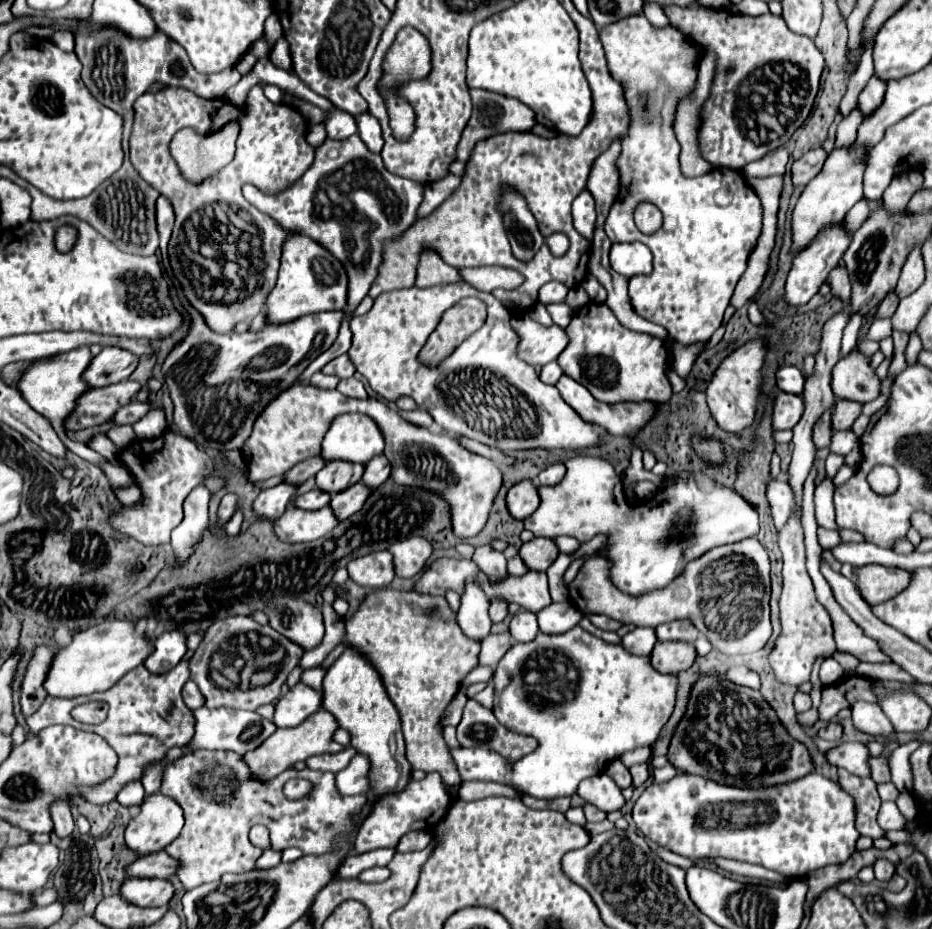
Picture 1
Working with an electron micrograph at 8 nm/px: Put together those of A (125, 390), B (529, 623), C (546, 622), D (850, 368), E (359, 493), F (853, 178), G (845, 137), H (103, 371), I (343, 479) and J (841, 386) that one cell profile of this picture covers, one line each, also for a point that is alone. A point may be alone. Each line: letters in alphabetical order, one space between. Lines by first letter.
A
B
C
D J
E
F
G
H
I

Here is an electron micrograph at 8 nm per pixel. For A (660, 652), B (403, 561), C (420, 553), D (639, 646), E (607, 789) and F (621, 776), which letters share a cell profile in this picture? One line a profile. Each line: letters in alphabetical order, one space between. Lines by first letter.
A
B C
D
E
F

